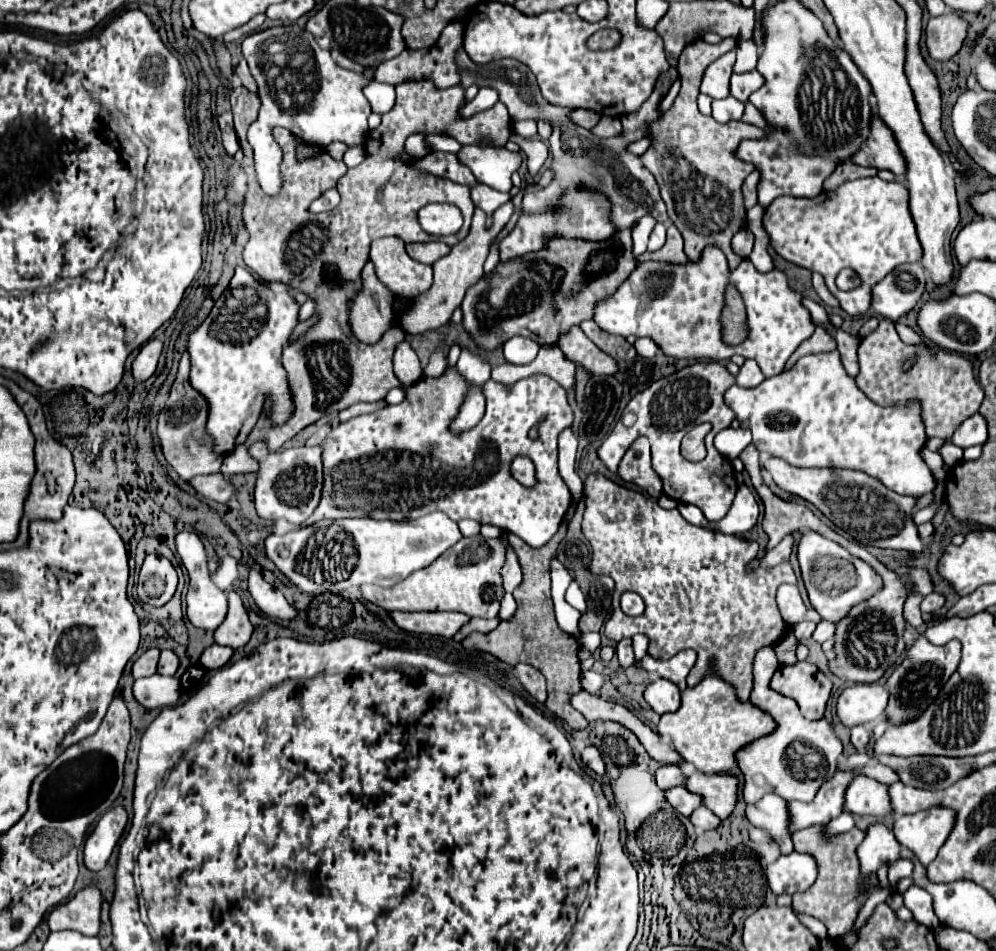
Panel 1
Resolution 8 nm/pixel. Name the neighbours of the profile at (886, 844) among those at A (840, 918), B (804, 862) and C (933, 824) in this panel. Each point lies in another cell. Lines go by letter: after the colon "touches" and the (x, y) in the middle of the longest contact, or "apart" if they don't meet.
A: touches (859, 867)
B: apart
C: touches (896, 838)

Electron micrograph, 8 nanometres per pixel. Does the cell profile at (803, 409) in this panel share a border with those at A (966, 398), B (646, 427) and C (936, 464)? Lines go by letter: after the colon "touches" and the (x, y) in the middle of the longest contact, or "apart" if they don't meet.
A: touches (894, 404)
B: touches (725, 401)
C: touches (927, 465)

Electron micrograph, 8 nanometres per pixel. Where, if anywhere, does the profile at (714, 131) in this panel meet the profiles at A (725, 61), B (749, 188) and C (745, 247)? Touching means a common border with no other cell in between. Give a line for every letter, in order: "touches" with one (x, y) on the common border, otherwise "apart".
A: touches (709, 65)
B: touches (742, 189)
C: touches (731, 243)

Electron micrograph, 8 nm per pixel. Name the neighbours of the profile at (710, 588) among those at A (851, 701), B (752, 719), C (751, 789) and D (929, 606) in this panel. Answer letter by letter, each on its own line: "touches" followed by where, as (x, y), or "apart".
A: apart
B: touches (725, 680)
C: touches (752, 668)
D: apart

